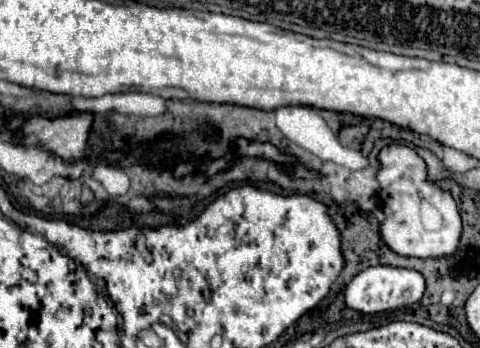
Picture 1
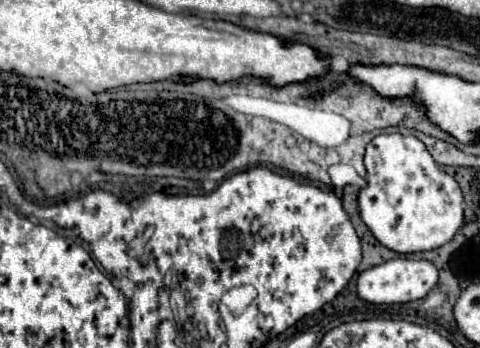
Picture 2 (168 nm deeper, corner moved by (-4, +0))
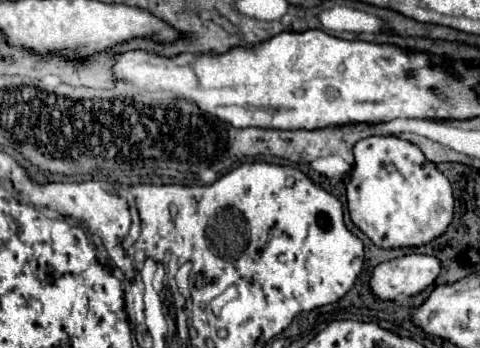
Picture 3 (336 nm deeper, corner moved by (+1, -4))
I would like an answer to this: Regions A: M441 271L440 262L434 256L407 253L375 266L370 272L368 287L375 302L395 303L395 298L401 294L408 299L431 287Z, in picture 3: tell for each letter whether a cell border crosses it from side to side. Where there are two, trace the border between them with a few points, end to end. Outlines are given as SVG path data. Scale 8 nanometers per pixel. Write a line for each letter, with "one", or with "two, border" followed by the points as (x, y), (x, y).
A: one

